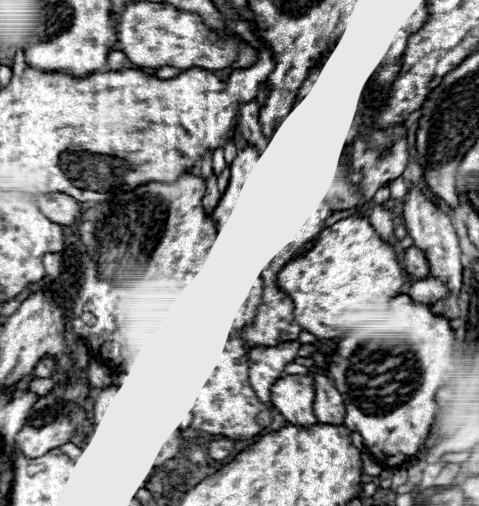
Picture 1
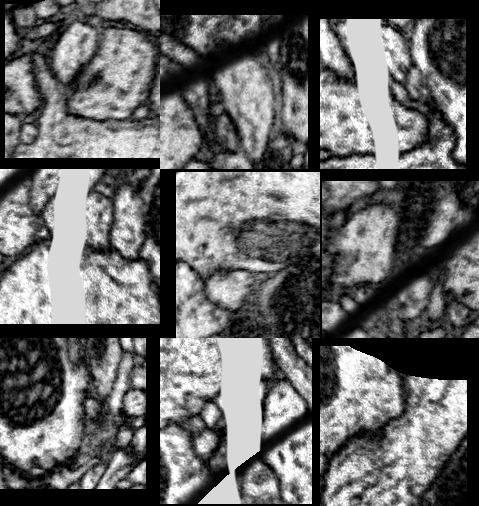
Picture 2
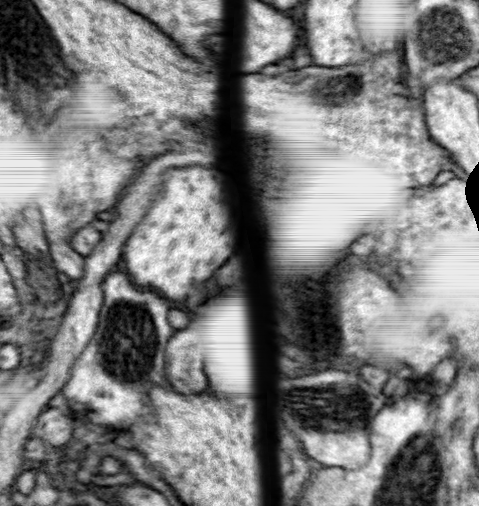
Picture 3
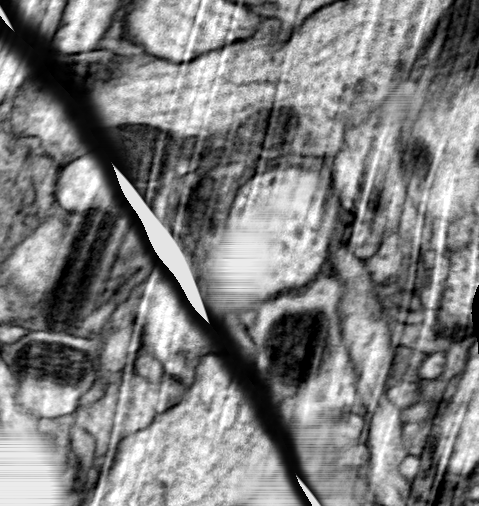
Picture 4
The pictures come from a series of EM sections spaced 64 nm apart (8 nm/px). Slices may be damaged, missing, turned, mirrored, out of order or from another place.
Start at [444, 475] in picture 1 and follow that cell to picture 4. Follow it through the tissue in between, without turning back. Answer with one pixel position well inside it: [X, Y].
[351, 427]

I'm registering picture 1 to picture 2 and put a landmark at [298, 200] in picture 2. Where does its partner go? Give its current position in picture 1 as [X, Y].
[116, 129]

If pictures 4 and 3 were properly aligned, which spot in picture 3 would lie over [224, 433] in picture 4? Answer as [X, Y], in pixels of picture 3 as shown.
[238, 468]

